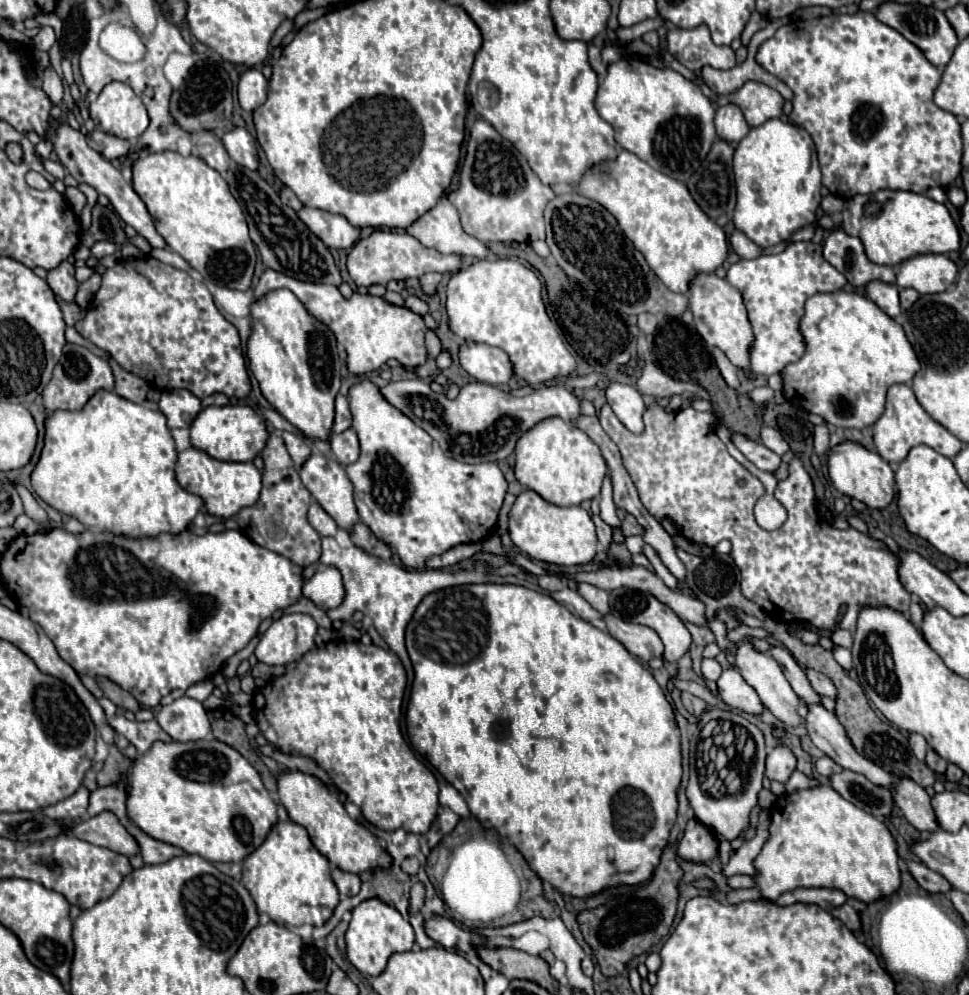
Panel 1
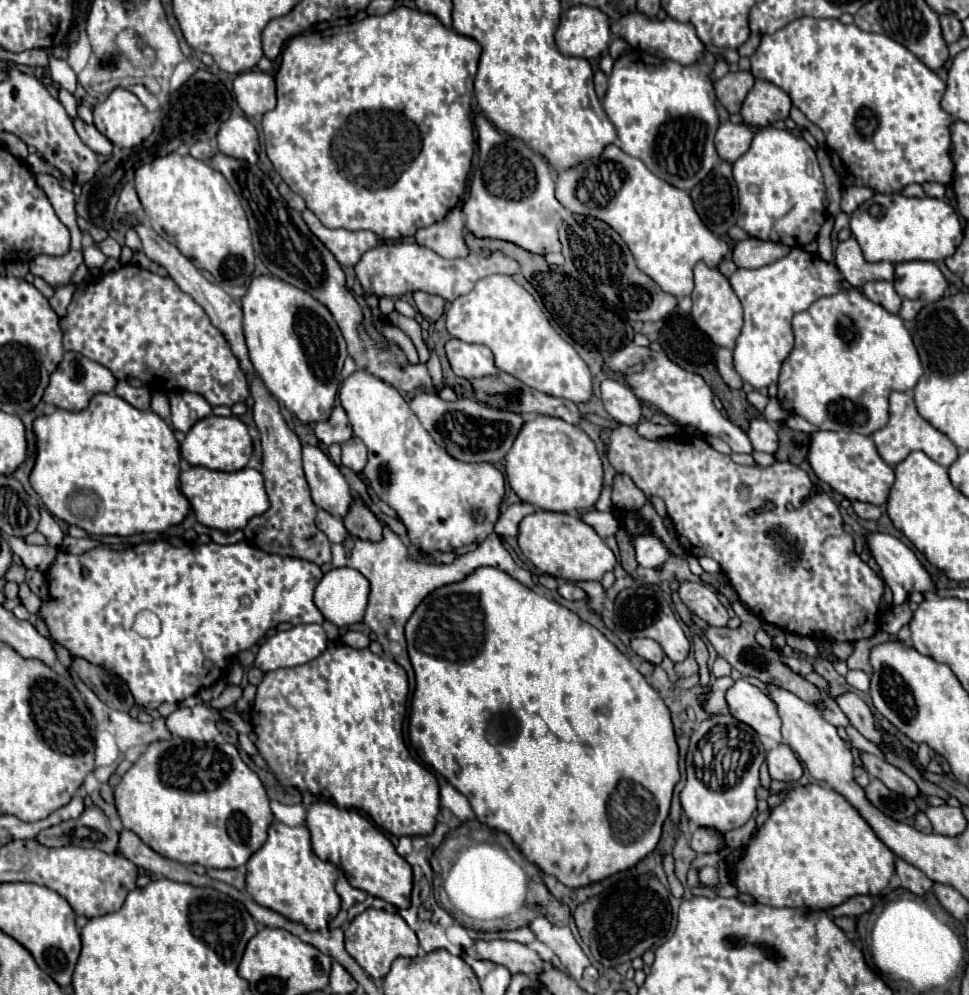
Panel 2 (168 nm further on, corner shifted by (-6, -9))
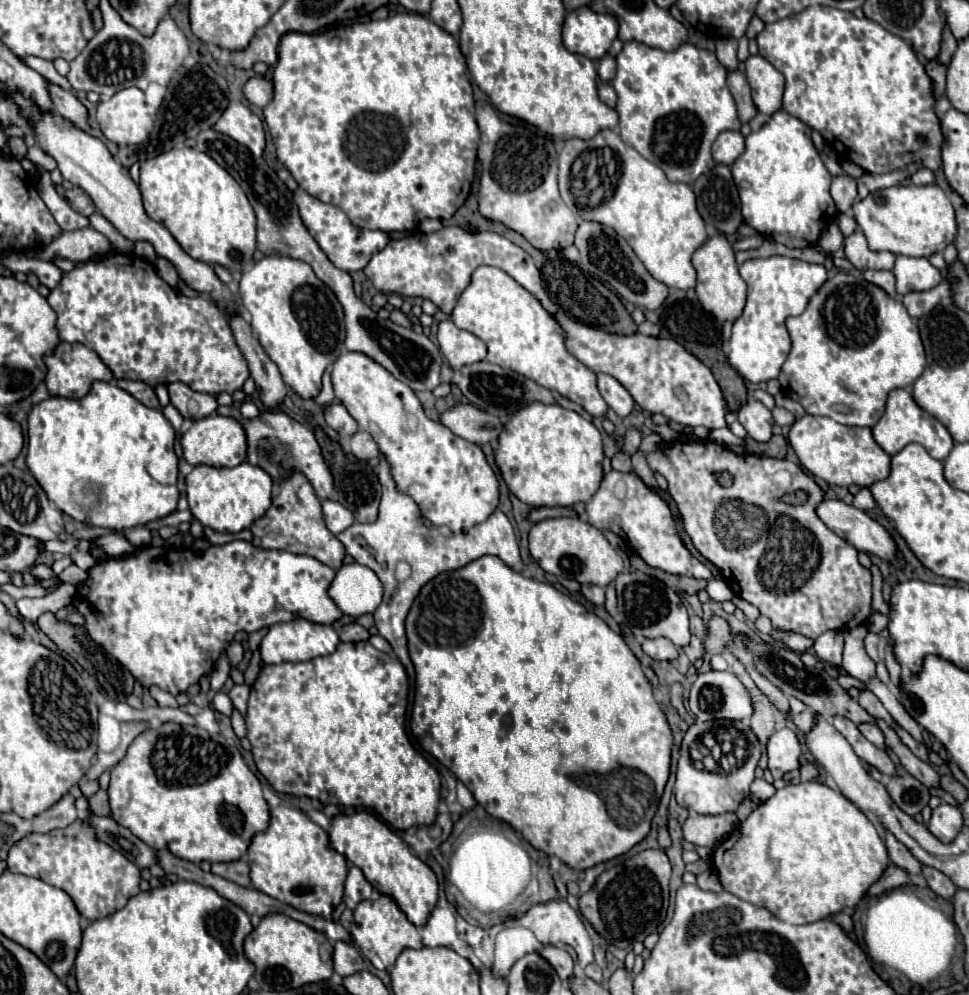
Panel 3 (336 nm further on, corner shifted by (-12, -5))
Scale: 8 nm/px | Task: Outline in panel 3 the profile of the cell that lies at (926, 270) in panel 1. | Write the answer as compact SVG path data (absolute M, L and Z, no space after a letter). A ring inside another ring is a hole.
M899 255L893 273L897 279L897 295L907 295L911 291L929 291L943 281L941 271L935 269L925 257L915 259Z

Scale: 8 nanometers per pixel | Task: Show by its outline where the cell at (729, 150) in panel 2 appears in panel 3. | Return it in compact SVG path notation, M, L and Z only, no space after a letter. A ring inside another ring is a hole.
M723 131L713 143L713 159L715 163L733 165L737 155L745 151L745 137L739 131Z

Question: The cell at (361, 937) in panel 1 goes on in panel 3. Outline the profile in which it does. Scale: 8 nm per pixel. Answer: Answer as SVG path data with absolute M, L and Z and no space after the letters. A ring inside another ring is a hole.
M381 895L379 899L361 901L355 907L355 919L351 923L351 937L361 949L361 953L373 963L375 969L391 969L397 955L403 949L421 949L421 935L417 927L405 917L405 913L395 905L395 901L387 895Z

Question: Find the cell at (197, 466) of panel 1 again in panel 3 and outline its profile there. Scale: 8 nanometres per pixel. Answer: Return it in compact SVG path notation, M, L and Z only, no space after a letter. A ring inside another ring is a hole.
M247 461L231 469L197 465L185 477L185 483L187 483L189 509L193 517L201 521L205 527L211 527L221 533L239 533L247 529L271 507L271 489L273 489L271 475L265 469L251 465Z

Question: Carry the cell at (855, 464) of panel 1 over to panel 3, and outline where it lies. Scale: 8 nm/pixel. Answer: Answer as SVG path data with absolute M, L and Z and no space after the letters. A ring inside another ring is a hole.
M805 415L793 423L787 439L801 465L827 483L843 487L849 487L851 483L859 487L871 487L873 483L889 477L891 457L877 445L869 427L845 427L831 417Z

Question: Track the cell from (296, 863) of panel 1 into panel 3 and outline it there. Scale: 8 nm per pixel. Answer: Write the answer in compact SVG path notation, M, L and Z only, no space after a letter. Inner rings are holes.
M279 805L271 809L269 827L253 837L247 851L247 861L251 865L251 881L257 891L299 911L331 919L333 909L343 901L347 861L329 847L327 831L309 821L297 807Z

